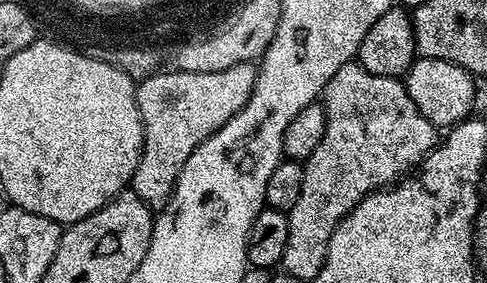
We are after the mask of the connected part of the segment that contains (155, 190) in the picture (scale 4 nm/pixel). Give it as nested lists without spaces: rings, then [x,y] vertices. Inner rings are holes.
[[[238,62],[230,70],[217,72],[181,72],[161,70],[136,84],[136,101],[144,123],[144,149],[132,175],[130,191],[153,210],[165,208],[186,158],[210,134],[222,127],[246,106],[252,96],[257,65]]]

